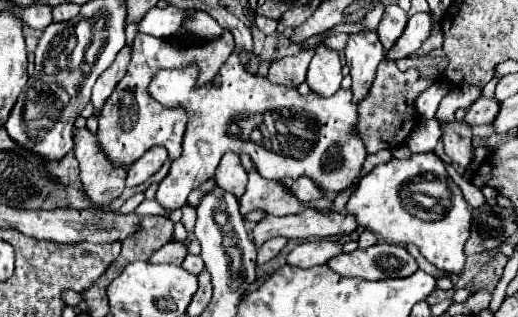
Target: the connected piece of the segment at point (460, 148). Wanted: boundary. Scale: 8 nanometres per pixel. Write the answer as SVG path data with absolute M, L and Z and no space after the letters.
M458 119L450 123L440 121L440 129L442 129L444 153L462 167L468 167L473 159L472 137L487 138L494 133L491 124L472 127L466 121L458 121Z

